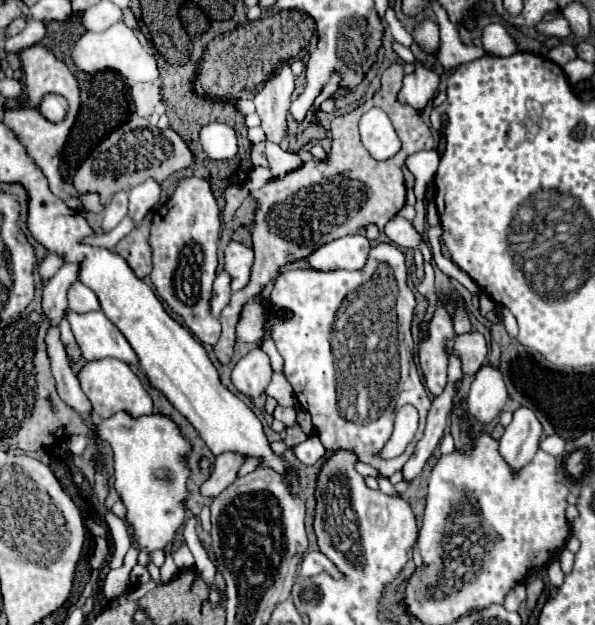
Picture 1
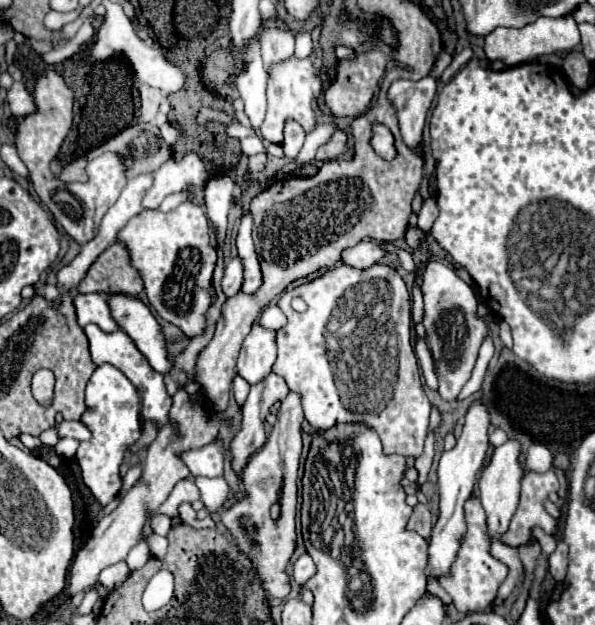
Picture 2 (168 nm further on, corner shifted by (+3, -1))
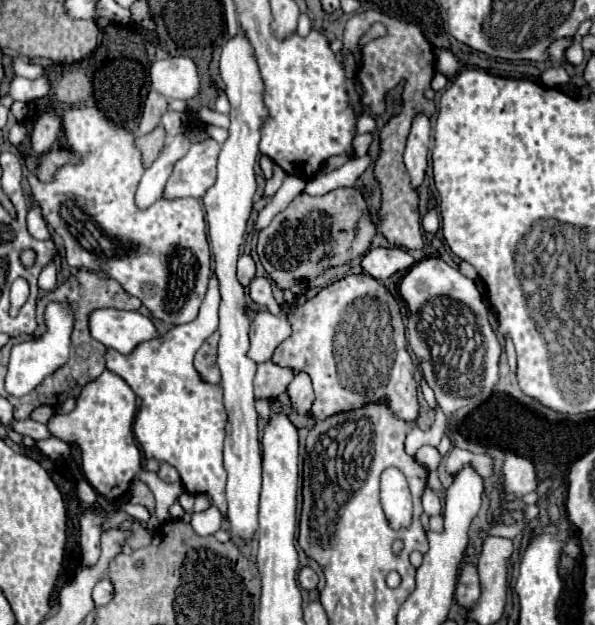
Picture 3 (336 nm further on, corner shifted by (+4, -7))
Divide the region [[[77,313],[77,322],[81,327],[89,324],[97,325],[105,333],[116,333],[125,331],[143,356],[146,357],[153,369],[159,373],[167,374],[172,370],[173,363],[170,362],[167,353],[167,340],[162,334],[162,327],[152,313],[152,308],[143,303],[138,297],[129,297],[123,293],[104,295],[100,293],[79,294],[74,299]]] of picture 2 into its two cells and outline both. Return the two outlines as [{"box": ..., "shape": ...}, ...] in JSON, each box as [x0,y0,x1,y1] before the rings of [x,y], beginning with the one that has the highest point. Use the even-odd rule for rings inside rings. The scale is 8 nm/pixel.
[{"box":[74,293,121,333],"shape":[[[100,293],[79,294],[74,299],[77,322],[81,327],[97,325],[105,333],[121,331],[118,322],[113,318],[107,297]]]},{"box":[106,293,172,374],"shape":[[[123,293],[106,295],[113,318],[118,322],[153,369],[167,374],[172,370],[167,353],[167,340],[162,334],[162,327],[152,313],[152,308],[138,297],[129,297]]]}]

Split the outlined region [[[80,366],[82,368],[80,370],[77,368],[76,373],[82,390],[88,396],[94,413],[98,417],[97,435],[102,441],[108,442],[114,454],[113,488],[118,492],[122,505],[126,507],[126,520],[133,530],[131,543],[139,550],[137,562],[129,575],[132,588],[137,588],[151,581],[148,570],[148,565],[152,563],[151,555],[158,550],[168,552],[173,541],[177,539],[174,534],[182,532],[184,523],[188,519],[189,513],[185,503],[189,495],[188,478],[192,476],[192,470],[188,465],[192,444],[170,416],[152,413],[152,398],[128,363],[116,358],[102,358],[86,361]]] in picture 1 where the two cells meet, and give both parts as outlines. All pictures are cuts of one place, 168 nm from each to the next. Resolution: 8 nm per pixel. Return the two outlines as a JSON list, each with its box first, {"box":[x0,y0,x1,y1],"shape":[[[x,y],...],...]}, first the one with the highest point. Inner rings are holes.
[{"box":[76,358,153,418],"shape":[[[102,358],[101,360],[86,361],[80,366],[82,368],[80,370],[77,368],[76,373],[82,390],[92,403],[96,417],[110,418],[120,411],[129,412],[134,417],[153,412],[152,398],[128,363],[116,358]]]},{"box":[97,411,192,588],"shape":[[[120,411],[110,416],[110,418],[97,419],[97,435],[102,441],[108,442],[113,456],[114,466],[114,485],[113,488],[118,492],[119,500],[126,507],[126,520],[133,530],[131,543],[138,547],[138,556],[135,566],[130,571],[129,583],[132,588],[137,588],[151,581],[148,565],[152,563],[151,555],[155,551],[163,550],[168,552],[177,536],[180,534],[187,521],[189,513],[186,501],[189,495],[188,478],[192,476],[192,470],[188,465],[188,458],[192,452],[190,440],[182,434],[178,424],[166,414],[147,414],[134,417],[129,412]]]}]

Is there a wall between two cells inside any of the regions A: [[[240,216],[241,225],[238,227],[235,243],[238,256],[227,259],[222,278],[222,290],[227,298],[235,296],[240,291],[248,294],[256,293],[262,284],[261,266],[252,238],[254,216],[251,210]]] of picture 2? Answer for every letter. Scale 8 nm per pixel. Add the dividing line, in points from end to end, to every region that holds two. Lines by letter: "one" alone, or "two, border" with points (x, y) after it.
A: two, border (238, 255), (243, 268), (241, 290)

